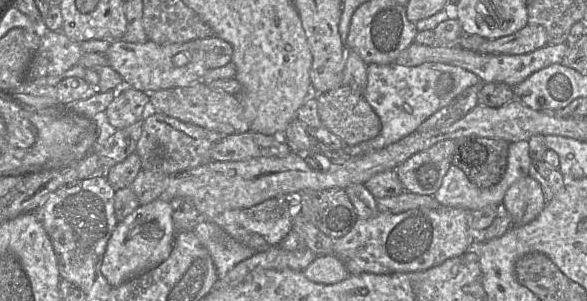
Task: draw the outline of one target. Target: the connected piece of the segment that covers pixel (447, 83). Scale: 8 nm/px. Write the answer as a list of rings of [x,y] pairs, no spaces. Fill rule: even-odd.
[[[423,63],[418,66],[368,64],[367,85],[363,96],[378,115],[381,132],[375,138],[341,150],[361,156],[382,149],[413,133],[431,115],[447,106],[468,87],[481,82],[474,73],[445,63]]]

